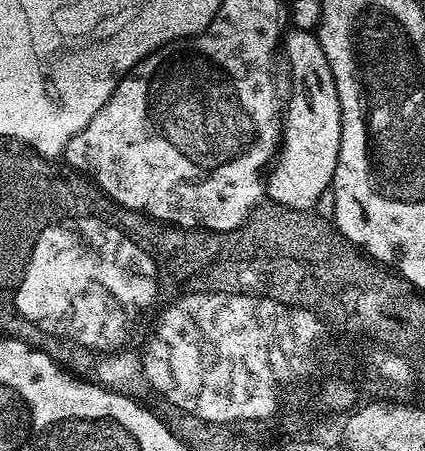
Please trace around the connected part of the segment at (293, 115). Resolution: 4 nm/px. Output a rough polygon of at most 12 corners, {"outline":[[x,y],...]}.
{"outline":[[290,29],[293,95],[270,203],[314,209],[333,185],[339,96],[321,41]]}

